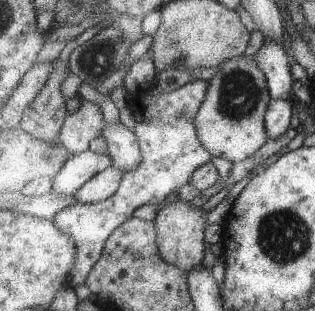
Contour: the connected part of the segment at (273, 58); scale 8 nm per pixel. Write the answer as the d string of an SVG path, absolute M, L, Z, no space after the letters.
M266 40L256 56L256 60L266 72L273 99L290 99L297 80L292 76L294 59L286 52L283 44Z

